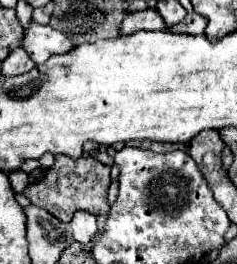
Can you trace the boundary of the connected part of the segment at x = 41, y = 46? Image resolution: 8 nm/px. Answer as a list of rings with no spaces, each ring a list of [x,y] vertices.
[[[32,21],[30,29],[24,35],[22,47],[32,57],[32,61],[46,63],[52,55],[68,53],[74,47],[74,43],[64,33],[52,29],[50,25],[38,25]]]

